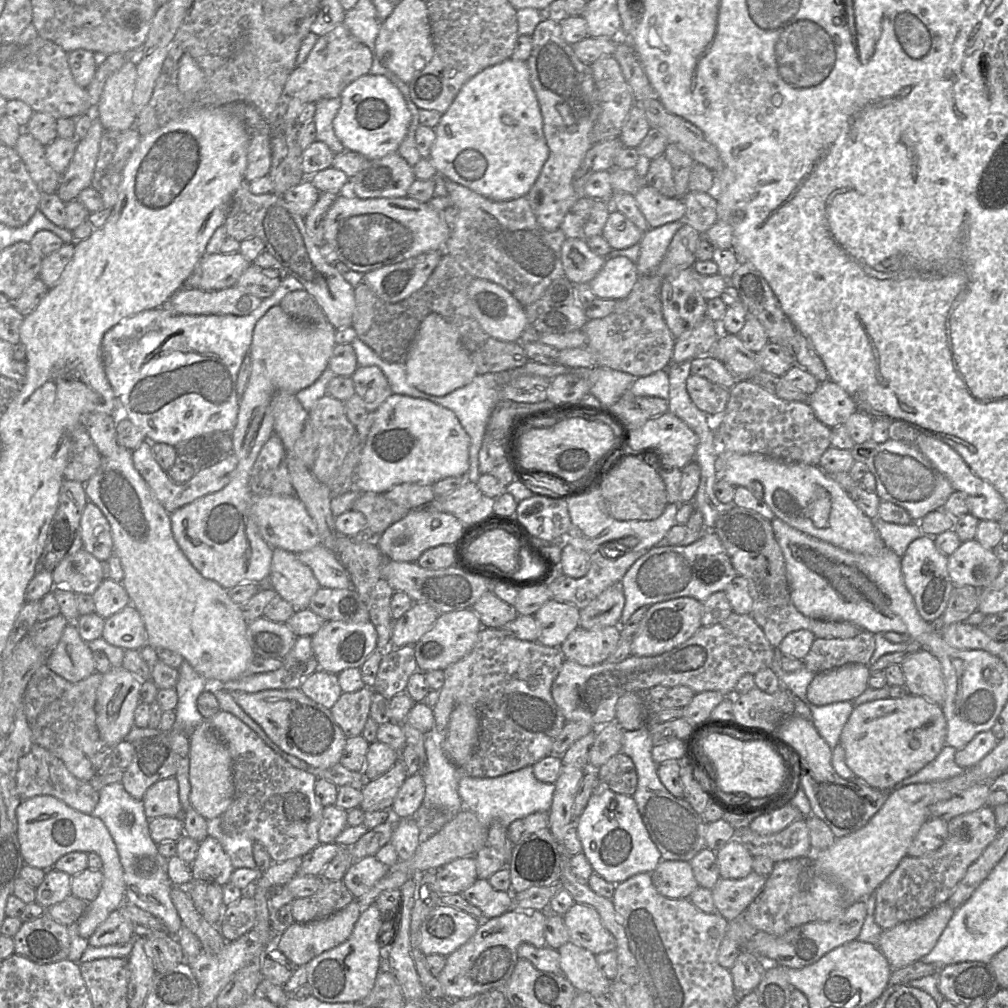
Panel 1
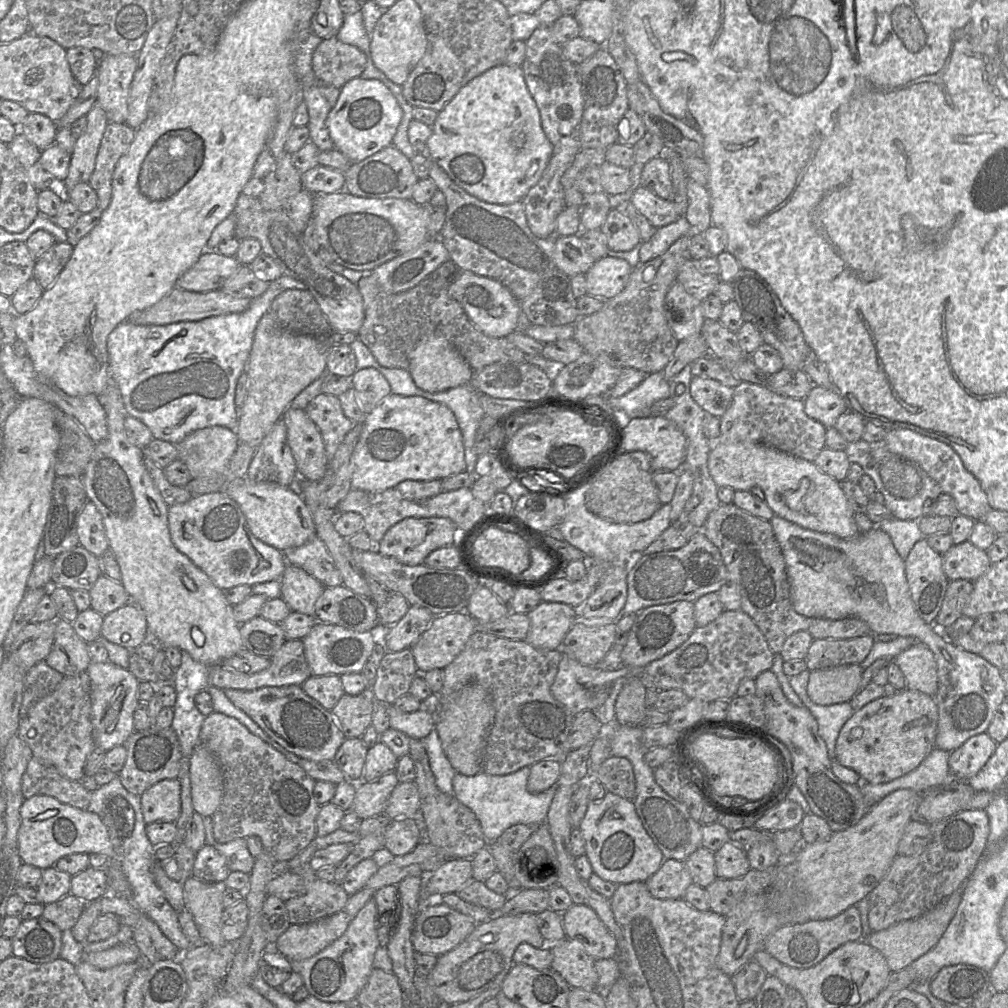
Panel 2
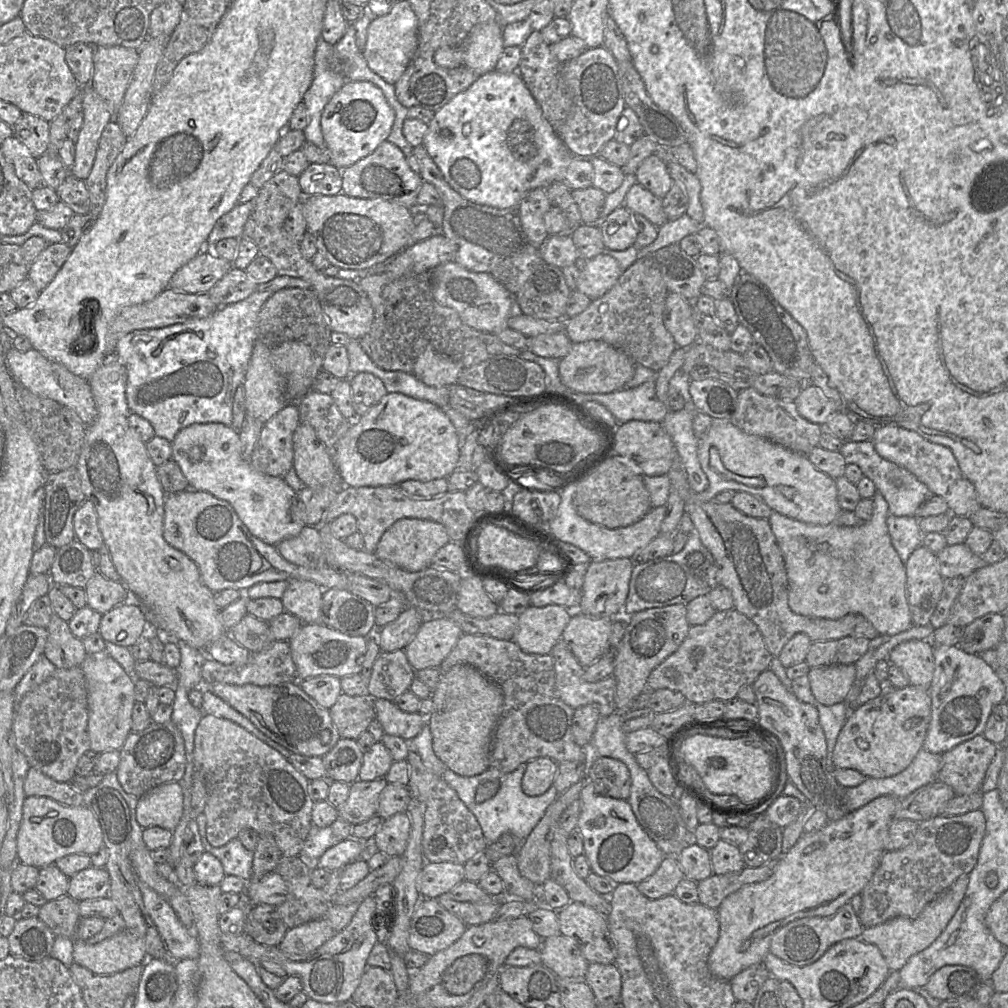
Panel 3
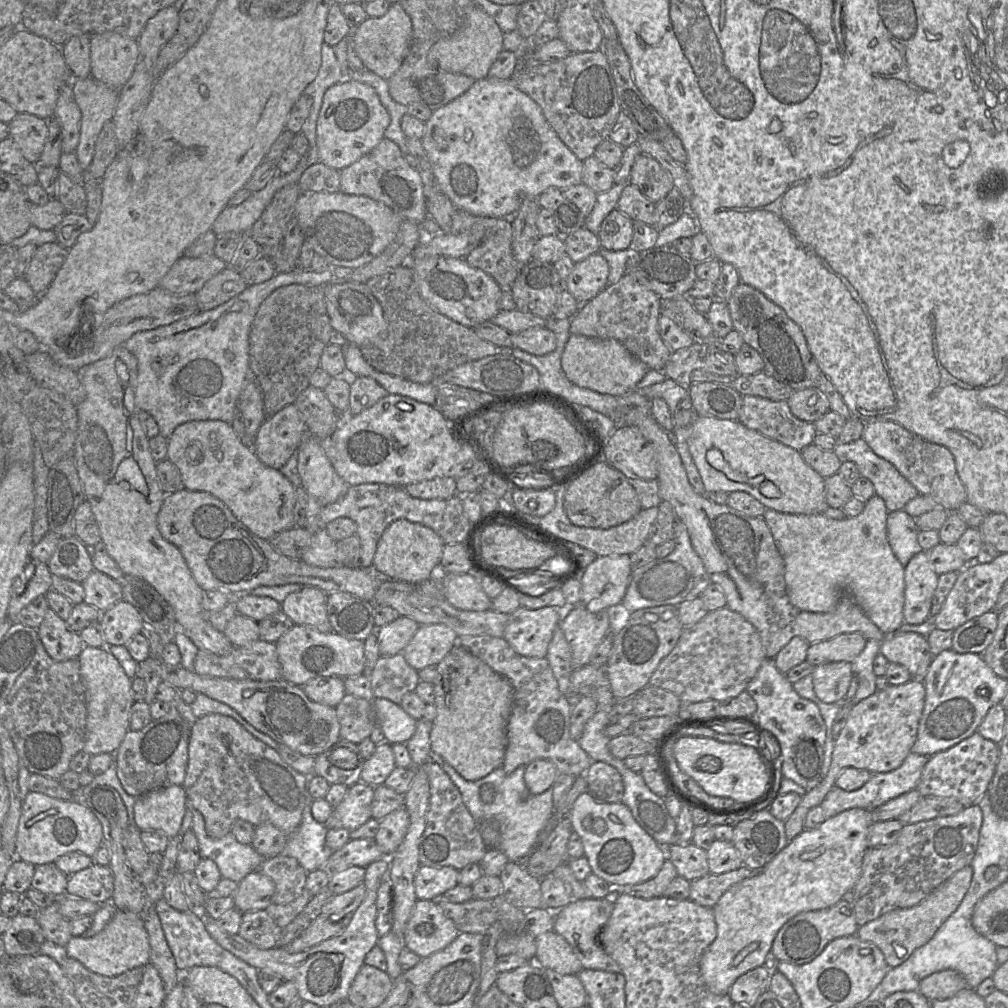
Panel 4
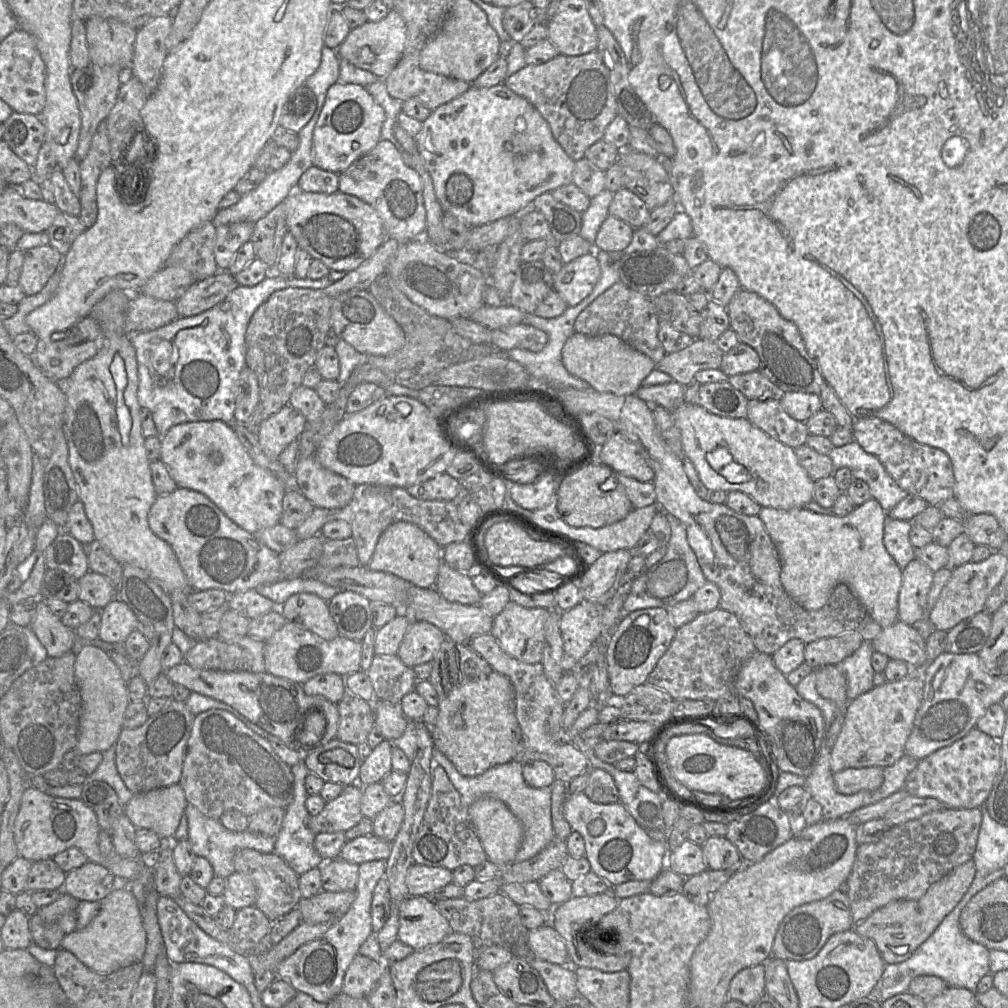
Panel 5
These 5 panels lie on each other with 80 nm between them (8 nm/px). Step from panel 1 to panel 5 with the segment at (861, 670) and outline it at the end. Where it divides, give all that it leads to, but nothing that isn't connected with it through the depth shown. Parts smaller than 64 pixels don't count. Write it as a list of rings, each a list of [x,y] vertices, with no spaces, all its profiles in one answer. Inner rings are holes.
[[[825,665],[816,670],[816,690],[819,695],[831,700],[838,707],[848,705],[847,681],[836,665]]]

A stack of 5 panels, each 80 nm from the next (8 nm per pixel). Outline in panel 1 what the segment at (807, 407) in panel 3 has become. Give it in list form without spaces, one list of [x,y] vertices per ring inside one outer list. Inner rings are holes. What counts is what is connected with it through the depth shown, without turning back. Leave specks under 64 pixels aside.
[[[830,379],[820,382],[807,402],[815,416],[830,428],[844,424],[858,410],[849,394]]]

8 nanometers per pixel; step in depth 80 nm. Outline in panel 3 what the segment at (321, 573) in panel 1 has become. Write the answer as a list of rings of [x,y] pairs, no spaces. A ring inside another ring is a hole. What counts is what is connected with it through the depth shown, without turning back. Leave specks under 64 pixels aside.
[[[305,525],[299,534],[280,541],[275,547],[285,560],[295,565],[309,568],[329,566],[317,526]]]

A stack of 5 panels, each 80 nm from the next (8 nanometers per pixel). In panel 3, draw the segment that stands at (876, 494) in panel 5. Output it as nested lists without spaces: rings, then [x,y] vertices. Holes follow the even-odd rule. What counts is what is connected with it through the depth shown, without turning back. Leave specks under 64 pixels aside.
[[[847,440],[840,448],[846,464],[856,464],[861,469],[863,476],[869,478],[888,503],[889,513],[894,516],[914,516],[917,509],[932,494],[928,487],[920,482],[915,475],[907,469],[881,457],[873,445],[872,440],[855,442]]]

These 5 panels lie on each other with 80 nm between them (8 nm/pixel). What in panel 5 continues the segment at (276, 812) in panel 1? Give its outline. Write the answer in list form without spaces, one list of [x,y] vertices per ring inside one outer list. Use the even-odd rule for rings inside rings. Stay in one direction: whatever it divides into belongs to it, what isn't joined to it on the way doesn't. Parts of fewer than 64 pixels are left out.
[[[220,709],[207,710],[194,717],[179,785],[187,803],[215,820],[228,810],[251,816],[267,807],[286,809],[294,798],[291,767],[274,752],[268,740]]]

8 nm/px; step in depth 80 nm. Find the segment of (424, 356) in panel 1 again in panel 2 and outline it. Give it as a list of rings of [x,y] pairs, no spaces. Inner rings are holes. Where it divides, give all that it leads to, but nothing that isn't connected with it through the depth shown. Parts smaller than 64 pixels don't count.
[[[442,333],[429,334],[419,342],[410,354],[408,371],[416,386],[430,393],[470,383],[474,374],[468,362]]]

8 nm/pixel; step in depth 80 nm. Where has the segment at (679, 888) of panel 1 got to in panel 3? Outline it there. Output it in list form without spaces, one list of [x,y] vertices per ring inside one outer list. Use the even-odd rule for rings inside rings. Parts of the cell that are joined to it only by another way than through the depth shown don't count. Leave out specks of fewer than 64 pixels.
[[[665,856],[656,872],[648,879],[636,884],[638,890],[650,899],[673,895],[676,886],[685,875],[676,857]]]

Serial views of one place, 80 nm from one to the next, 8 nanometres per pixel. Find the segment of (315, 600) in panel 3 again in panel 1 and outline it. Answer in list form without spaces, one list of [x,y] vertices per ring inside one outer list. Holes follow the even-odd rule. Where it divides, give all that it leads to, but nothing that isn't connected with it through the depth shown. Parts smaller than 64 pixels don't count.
[[[281,548],[273,549],[267,584],[275,590],[278,597],[289,602],[296,610],[308,608],[312,596],[320,588],[312,570],[298,559],[297,554]]]

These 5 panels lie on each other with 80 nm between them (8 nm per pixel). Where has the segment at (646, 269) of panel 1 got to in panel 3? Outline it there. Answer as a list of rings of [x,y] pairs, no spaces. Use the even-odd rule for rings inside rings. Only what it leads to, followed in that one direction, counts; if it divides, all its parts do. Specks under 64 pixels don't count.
[[[686,213],[675,220],[665,222],[657,228],[657,238],[651,244],[638,250],[637,258],[646,257],[666,246],[678,244],[687,235],[697,234],[700,226]]]

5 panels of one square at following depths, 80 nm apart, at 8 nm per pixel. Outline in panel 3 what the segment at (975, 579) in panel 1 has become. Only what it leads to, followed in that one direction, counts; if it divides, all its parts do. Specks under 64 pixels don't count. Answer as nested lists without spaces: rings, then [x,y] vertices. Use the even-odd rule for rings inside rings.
[[[964,543],[947,545],[936,553],[938,568],[943,579],[967,577],[985,564],[982,557],[974,554]]]

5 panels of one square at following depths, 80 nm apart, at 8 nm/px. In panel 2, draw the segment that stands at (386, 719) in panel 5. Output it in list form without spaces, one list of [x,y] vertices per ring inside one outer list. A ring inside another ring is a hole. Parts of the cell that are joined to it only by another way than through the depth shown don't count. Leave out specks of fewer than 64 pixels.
[[[393,704],[387,705],[390,727],[403,732],[409,738],[423,739],[433,729],[435,729],[435,714],[421,709],[404,713],[394,707]]]

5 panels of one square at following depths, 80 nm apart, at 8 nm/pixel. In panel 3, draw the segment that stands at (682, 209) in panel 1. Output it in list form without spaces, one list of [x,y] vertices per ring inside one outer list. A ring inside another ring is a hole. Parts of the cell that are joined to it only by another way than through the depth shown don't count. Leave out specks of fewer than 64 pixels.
[[[637,183],[628,190],[624,207],[631,213],[641,214],[656,227],[660,227],[668,221],[663,210],[662,199]]]

